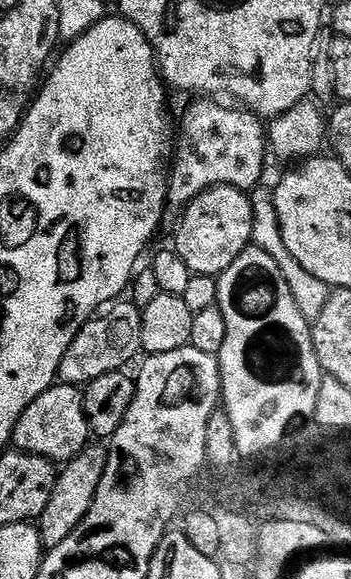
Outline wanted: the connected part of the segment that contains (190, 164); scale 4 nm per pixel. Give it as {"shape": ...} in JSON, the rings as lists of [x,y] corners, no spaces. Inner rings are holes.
{"shape":[[[199,103],[187,115],[183,123],[183,136],[175,147],[175,168],[169,171],[169,179],[175,183],[192,183],[195,189],[206,189],[216,183],[224,183],[230,187],[251,189],[262,180],[265,163],[265,127],[260,116],[247,109],[234,111],[231,107],[218,107],[215,103]]]}

